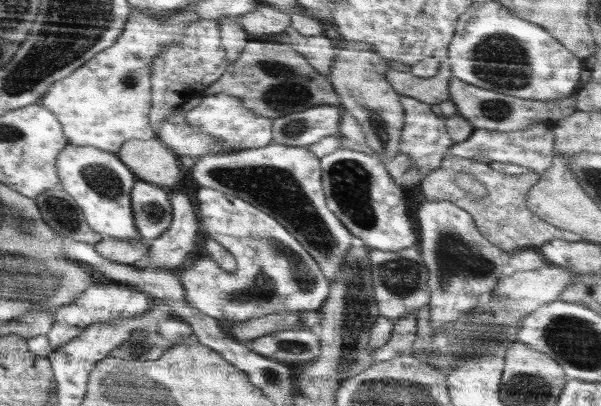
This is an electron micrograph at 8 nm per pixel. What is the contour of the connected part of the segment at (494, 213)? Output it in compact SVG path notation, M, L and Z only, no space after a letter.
M471 168L474 180L484 184L486 195L479 198L473 193L468 193L461 187L453 184L440 169L432 170L419 186L427 201L450 200L453 204L464 208L475 221L481 234L495 246L501 247L505 252L513 253L516 250L528 247L540 247L546 242L561 239L569 242L583 240L579 235L557 228L542 218L539 218L527 205L528 192L539 182L540 173L527 171L525 174L505 174L490 168Z

